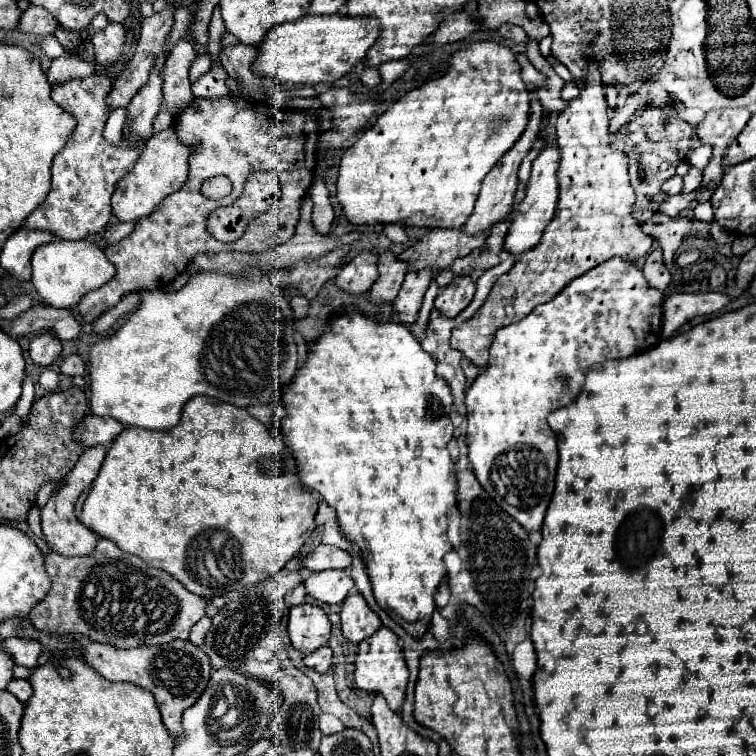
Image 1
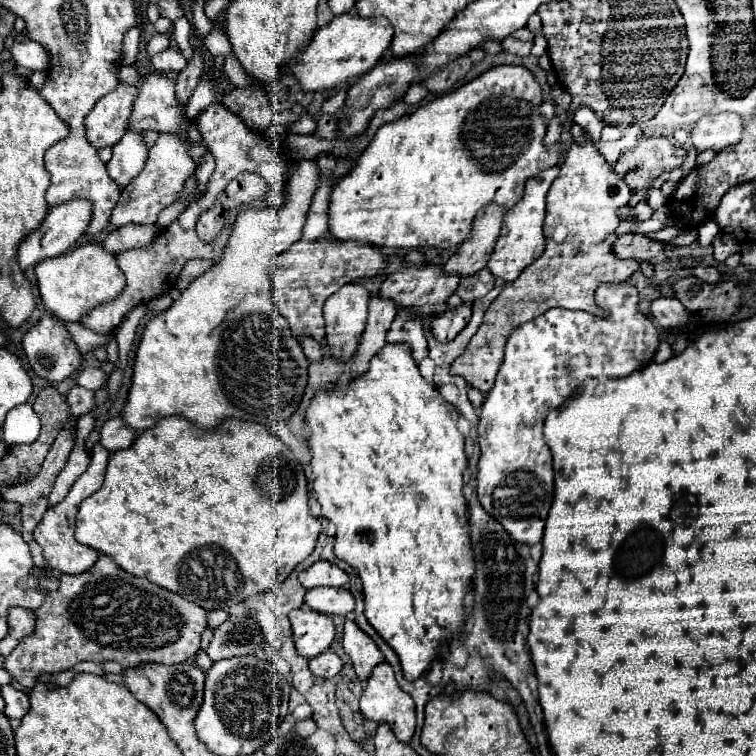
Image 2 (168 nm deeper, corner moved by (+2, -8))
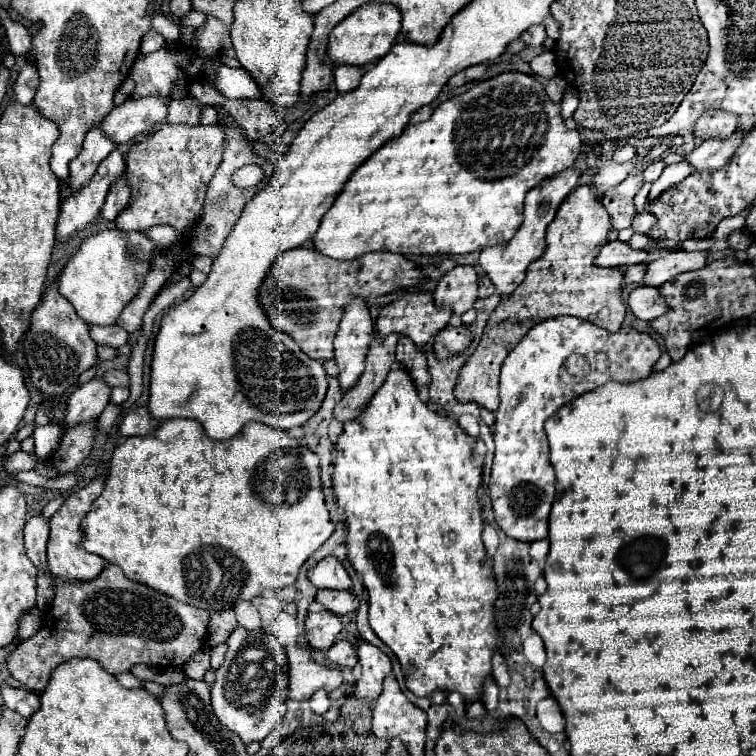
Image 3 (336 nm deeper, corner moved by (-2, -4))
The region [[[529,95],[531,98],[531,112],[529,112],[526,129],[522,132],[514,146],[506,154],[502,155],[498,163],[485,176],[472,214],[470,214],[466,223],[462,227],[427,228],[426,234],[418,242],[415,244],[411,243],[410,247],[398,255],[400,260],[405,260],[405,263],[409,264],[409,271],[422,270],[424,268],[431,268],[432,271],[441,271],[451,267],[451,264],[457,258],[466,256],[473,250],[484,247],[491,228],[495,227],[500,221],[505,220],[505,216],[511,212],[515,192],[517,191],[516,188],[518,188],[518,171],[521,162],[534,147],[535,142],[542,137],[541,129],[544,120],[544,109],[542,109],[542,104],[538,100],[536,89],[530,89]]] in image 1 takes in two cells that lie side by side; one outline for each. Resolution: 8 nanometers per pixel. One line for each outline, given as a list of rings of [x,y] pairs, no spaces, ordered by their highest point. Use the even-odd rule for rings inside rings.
[[[530,89],[529,95],[531,98],[531,112],[529,112],[526,129],[522,132],[514,146],[506,154],[502,155],[502,158],[491,168],[490,172],[485,176],[484,181],[482,181],[481,190],[477,196],[472,214],[470,214],[466,223],[461,227],[468,235],[491,230],[497,223],[505,220],[505,216],[511,212],[515,192],[517,191],[516,188],[518,188],[518,171],[521,162],[529,154],[532,147],[534,147],[535,142],[542,137],[541,129],[544,120],[544,109],[542,109],[542,104],[538,100],[536,89]]]
[[[461,227],[427,228],[426,234],[415,244],[411,243],[398,258],[409,264],[409,271],[431,268],[441,271],[451,267],[459,257],[470,254],[475,249],[484,247],[490,230],[468,235]]]

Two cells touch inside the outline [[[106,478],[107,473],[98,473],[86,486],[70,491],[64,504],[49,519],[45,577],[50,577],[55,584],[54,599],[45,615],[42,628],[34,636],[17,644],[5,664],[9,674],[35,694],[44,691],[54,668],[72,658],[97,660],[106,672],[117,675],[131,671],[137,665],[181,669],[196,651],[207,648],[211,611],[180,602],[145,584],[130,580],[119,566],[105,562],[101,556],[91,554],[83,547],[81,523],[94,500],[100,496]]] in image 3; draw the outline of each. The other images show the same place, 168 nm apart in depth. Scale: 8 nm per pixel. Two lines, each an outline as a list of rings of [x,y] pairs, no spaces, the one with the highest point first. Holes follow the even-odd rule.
[[[98,473],[86,486],[70,491],[64,504],[49,519],[49,538],[47,542],[47,570],[54,576],[66,580],[86,581],[96,578],[103,572],[107,562],[101,556],[91,554],[82,545],[81,523],[88,514],[94,500],[100,496],[105,485],[107,473]]]
[[[107,563],[106,567],[103,569],[103,572],[100,572],[98,576],[96,576],[96,578],[92,578],[92,580],[66,580],[59,578],[59,576],[54,576],[52,572],[49,572],[48,570],[45,571],[45,577],[50,577],[50,579],[52,579],[55,584],[55,592],[51,608],[49,608],[49,612],[45,615],[43,626],[38,632],[36,632],[36,634],[34,634],[34,636],[31,636],[30,638],[24,640],[24,642],[17,644],[16,649],[8,655],[5,664],[10,672],[9,674],[11,674],[17,682],[23,684],[23,687],[26,687],[27,690],[31,690],[31,692],[35,692],[35,694],[41,694],[42,691],[44,691],[54,668],[60,666],[60,664],[64,664],[64,662],[68,662],[68,660],[71,660],[72,658],[97,660],[99,665],[102,665],[106,672],[117,675],[120,672],[131,671],[133,666],[137,665],[161,667],[163,669],[181,669],[184,662],[193,656],[196,651],[207,648],[207,633],[210,615],[212,613],[211,611],[196,608],[191,604],[180,602],[179,600],[175,600],[175,598],[171,598],[162,592],[158,592],[153,588],[145,586],[145,584],[136,582],[135,580],[130,580],[130,578],[125,576],[123,570],[120,569],[119,566],[115,566],[115,564]]]

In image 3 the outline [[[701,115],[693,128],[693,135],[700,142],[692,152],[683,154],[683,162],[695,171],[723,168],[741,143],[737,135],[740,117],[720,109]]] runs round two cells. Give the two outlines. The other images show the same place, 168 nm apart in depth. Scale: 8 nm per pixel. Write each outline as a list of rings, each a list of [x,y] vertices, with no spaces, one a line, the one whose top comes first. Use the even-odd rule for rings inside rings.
[[[707,110],[694,125],[693,135],[698,141],[718,138],[726,140],[737,133],[738,115],[724,110]]]
[[[734,133],[726,140],[718,138],[698,142],[690,153],[683,154],[683,162],[687,162],[695,171],[717,170],[726,165],[741,143],[741,137]]]

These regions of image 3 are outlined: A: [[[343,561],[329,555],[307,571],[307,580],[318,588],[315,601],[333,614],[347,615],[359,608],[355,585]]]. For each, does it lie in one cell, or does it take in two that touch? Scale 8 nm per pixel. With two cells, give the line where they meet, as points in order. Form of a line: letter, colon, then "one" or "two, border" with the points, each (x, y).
A: two, border (318, 589), (336, 588), (353, 589)

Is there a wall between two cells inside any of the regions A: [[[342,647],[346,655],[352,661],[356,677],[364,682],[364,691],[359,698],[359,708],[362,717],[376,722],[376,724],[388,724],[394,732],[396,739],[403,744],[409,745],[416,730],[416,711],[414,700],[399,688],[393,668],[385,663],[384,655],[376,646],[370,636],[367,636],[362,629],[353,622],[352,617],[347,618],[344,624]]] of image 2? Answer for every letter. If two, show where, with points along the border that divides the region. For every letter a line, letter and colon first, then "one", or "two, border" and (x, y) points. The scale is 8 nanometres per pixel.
A: two, border (384, 661), (372, 671), (372, 674), (364, 682)

